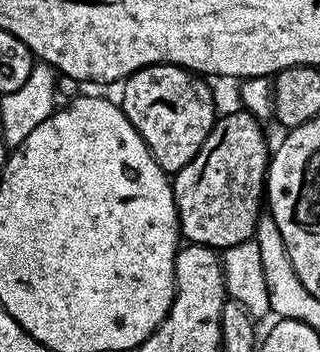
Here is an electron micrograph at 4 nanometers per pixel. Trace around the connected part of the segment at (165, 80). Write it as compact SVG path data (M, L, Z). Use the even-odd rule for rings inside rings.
M149 65L127 77L121 86L124 115L140 131L148 151L168 175L188 167L214 130L214 93L205 83L181 65Z

